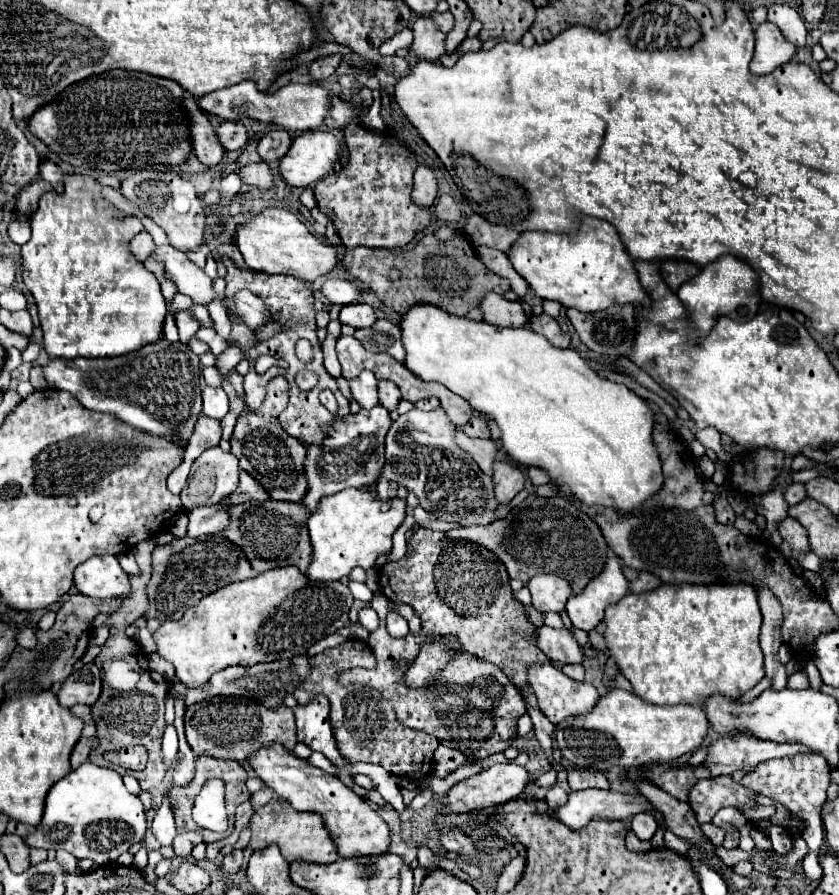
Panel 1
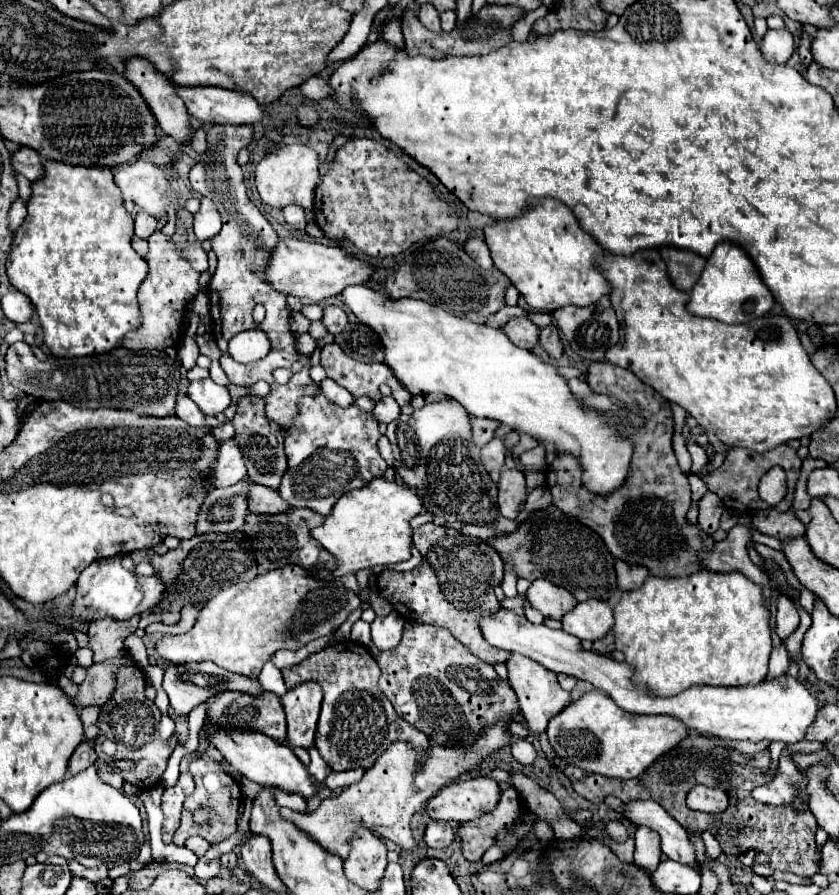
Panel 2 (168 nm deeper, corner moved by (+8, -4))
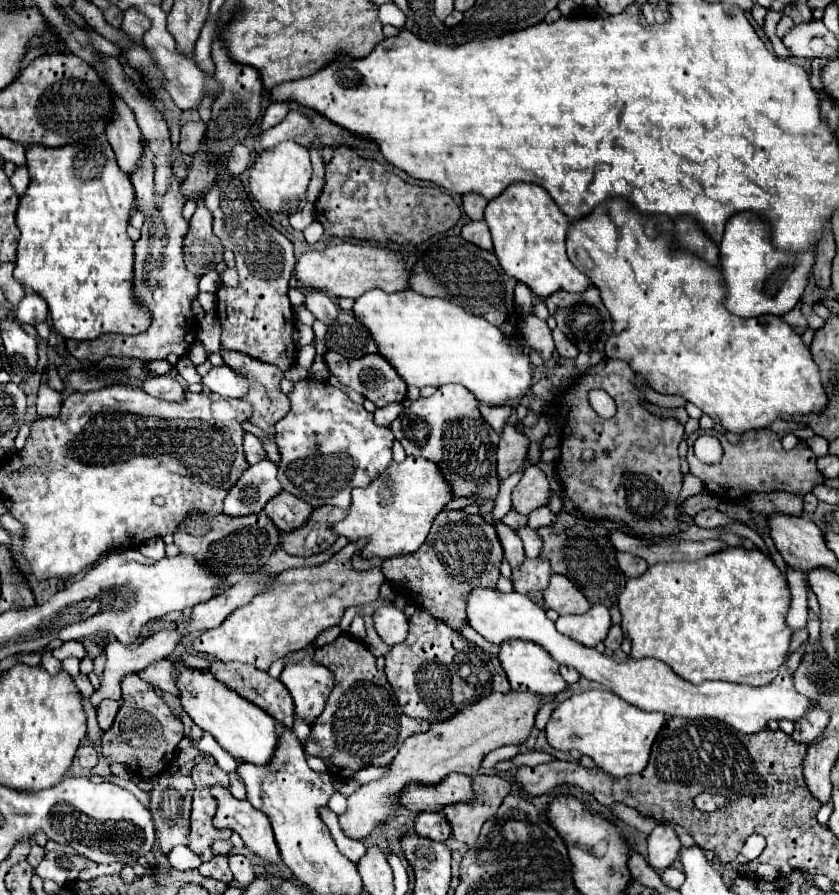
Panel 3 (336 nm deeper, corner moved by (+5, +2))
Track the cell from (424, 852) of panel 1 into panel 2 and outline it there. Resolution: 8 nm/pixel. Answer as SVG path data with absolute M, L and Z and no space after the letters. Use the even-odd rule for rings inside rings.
M521 712L513 718L501 718L501 722L495 722L493 726L485 726L485 734L481 738L475 738L473 744L465 742L465 746L437 746L431 744L429 752L419 752L413 744L407 742L393 742L379 758L377 762L365 772L365 776L353 784L347 786L339 798L325 798L321 806L311 814L299 814L289 808L283 808L283 816L289 818L297 828L311 834L325 850L347 858L349 854L349 842L353 840L353 830L357 826L367 826L371 832L381 834L383 838L389 838L391 842L399 844L403 850L413 850L415 840L409 830L411 816L427 804L445 784L453 782L455 778L471 772L485 760L489 754L501 750L511 742L509 722L521 722Z

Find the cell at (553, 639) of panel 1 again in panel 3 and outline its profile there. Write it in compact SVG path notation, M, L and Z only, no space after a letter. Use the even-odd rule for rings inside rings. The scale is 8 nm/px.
M474 588L466 612L468 612L468 624L488 642L502 644L514 638L534 642L542 646L558 664L574 668L580 676L602 684L610 692L618 694L622 700L646 712L664 712L682 718L712 718L734 726L742 734L756 734L764 730L770 720L798 722L812 708L812 702L794 688L794 676L788 672L790 652L784 664L778 668L778 676L764 686L746 686L746 684L732 684L732 682L716 682L716 680L706 680L700 686L692 686L686 680L680 680L662 660L628 658L628 662L616 662L612 656L606 656L596 648L576 642L574 638L556 630L554 622L546 618L542 606L534 604L528 596L518 592L502 594L492 588Z

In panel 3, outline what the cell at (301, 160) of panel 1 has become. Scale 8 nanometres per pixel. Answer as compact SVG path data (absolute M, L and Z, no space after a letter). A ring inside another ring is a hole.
M294 140L280 142L278 146L264 150L256 158L254 166L250 168L250 192L260 200L260 204L266 210L294 214L306 202L306 188L310 184L310 178L312 178L312 164L308 148L296 144Z

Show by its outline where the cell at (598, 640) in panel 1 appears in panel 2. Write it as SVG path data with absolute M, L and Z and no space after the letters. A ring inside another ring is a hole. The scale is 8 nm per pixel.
M609 632L605 638L597 640L593 644L593 650L599 652L599 654L611 654L615 650L615 640L613 640L613 632Z

